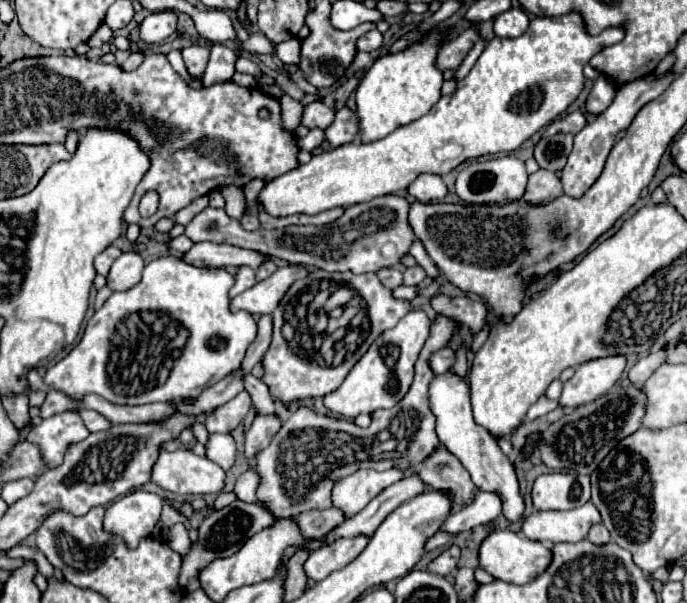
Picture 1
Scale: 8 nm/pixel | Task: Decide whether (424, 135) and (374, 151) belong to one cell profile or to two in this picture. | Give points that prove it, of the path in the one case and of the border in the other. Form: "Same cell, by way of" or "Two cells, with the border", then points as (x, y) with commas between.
Same cell, by way of (399, 140)

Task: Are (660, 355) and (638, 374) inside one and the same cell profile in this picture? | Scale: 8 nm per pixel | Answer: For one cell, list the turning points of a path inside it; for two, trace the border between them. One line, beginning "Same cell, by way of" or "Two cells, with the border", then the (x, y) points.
Same cell, by way of (648, 362)

